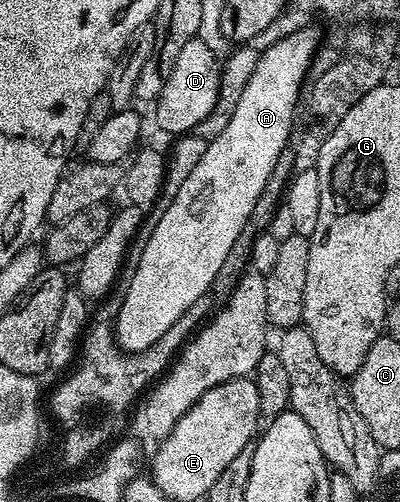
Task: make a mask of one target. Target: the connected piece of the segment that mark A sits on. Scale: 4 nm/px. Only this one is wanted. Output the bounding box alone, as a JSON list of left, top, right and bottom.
[115,29,319,354]

